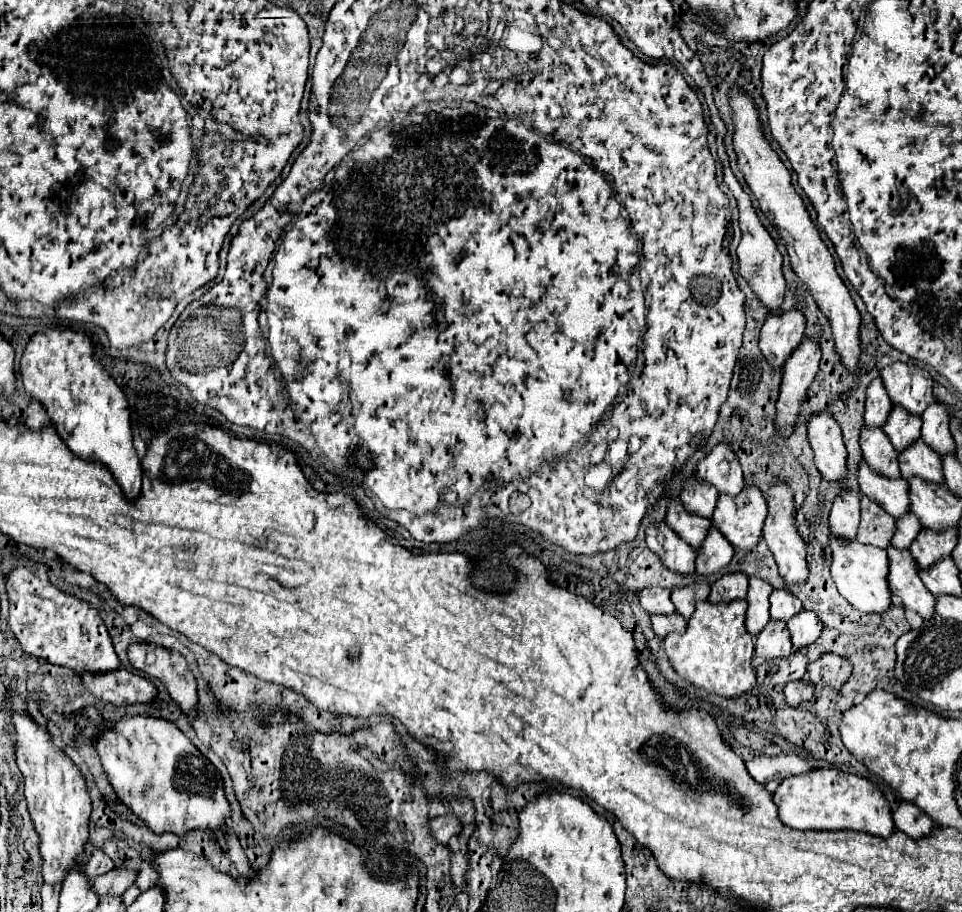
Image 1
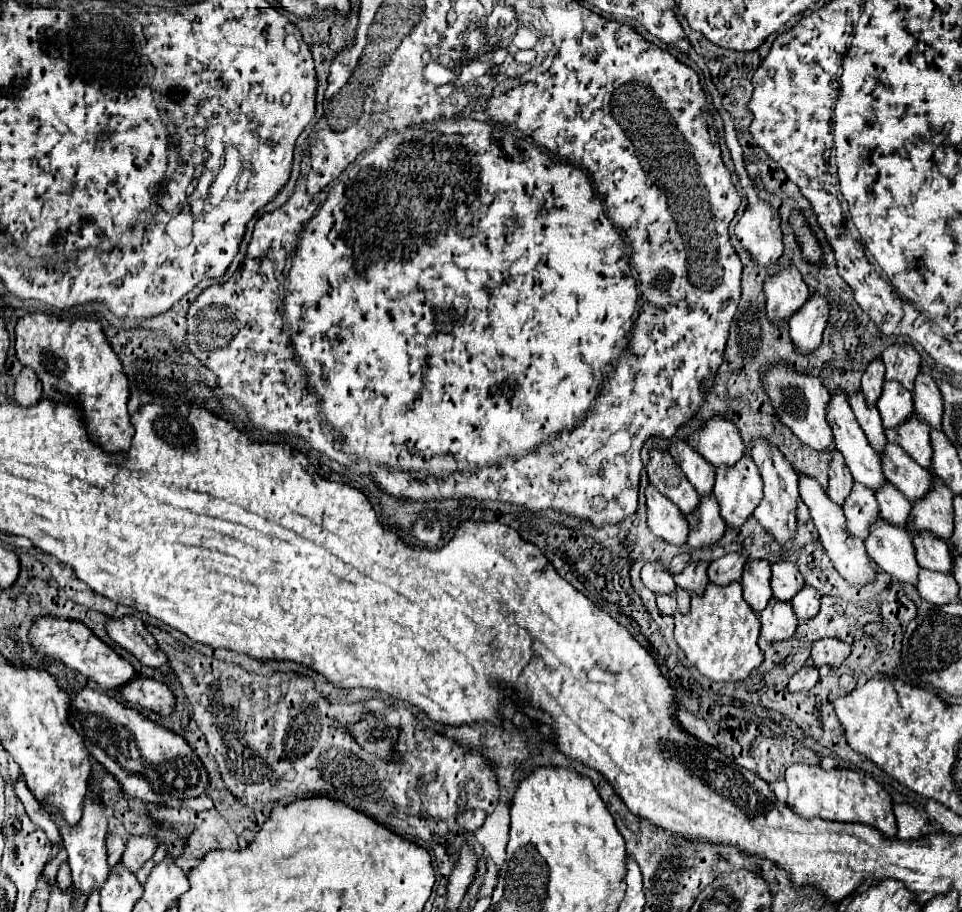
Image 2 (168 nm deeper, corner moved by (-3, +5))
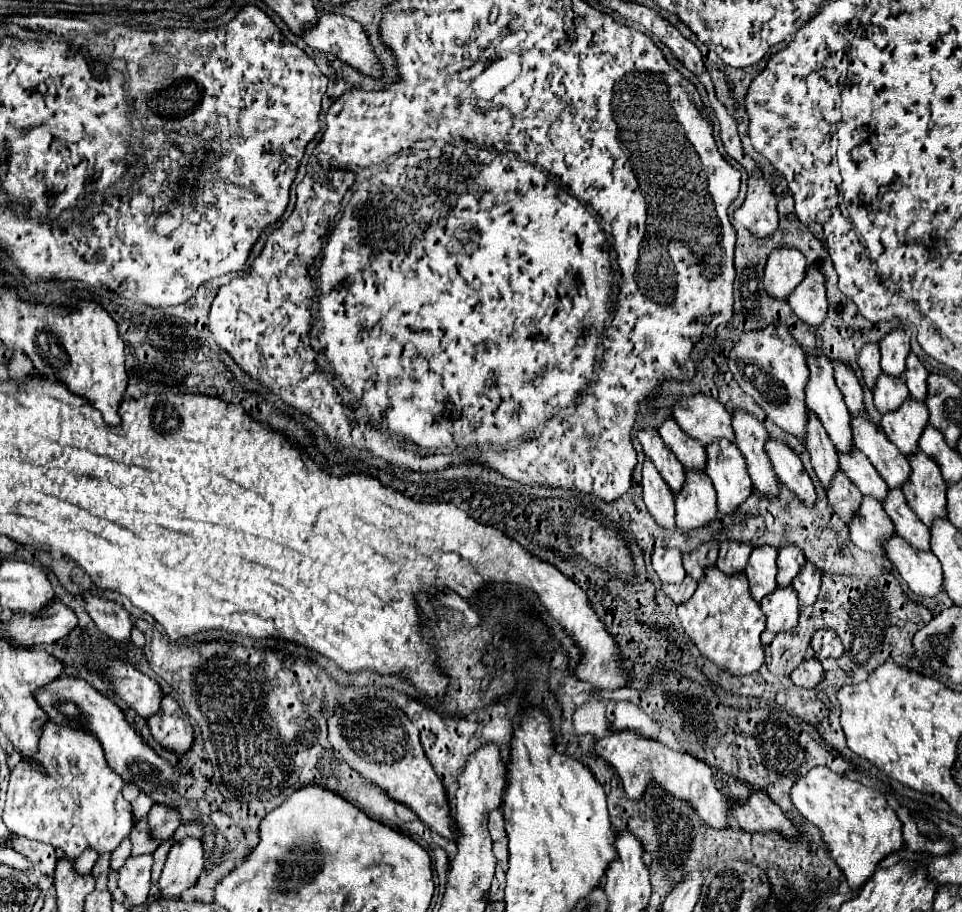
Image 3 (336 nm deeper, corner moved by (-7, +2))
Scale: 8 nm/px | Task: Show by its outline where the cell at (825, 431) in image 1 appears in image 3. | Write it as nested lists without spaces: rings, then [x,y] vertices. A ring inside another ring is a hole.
[[[767,325],[765,329],[745,331],[729,351],[729,371],[739,387],[751,395],[785,433],[803,439],[807,429],[805,383],[809,379],[809,369],[805,365],[801,345],[783,325]]]

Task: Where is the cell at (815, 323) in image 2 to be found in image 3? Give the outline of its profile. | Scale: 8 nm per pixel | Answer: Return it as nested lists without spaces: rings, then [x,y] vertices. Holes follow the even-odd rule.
[[[807,267],[805,281],[793,289],[787,303],[793,313],[807,325],[819,325],[827,315],[827,297],[825,297],[825,275],[819,269]]]

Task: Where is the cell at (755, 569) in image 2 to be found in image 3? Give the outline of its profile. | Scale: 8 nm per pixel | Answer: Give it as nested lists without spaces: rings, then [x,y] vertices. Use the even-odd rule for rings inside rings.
[[[761,545],[761,547],[753,549],[753,553],[747,561],[745,575],[749,579],[751,595],[755,601],[761,601],[767,593],[771,593],[777,587],[775,559],[777,559],[777,549],[771,545]]]

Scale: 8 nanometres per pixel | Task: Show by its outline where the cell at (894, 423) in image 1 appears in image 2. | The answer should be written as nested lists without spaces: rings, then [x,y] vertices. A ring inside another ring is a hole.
[[[885,382],[883,394],[877,400],[877,408],[881,412],[881,420],[885,428],[897,428],[897,424],[907,422],[915,414],[913,410],[913,394],[905,390],[899,382]]]

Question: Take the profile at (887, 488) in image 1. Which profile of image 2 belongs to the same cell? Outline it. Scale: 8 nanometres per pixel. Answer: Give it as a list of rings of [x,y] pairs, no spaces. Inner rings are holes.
[[[839,392],[839,394],[831,396],[831,404],[829,404],[829,410],[827,410],[827,420],[829,420],[829,424],[833,426],[835,448],[839,448],[839,452],[843,454],[845,464],[849,466],[849,470],[851,470],[855,482],[861,482],[861,484],[865,484],[865,486],[869,486],[871,490],[877,492],[877,490],[887,482],[887,480],[885,480],[885,474],[883,474],[883,470],[881,470],[881,454],[877,454],[877,452],[869,446],[869,442],[867,442],[867,438],[865,438],[861,426],[859,426],[857,420],[853,418],[853,410],[851,410],[849,400],[845,398],[845,394]]]

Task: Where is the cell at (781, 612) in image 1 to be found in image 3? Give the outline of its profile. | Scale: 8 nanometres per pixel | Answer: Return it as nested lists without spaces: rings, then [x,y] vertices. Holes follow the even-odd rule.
[[[785,545],[779,549],[777,557],[777,585],[787,587],[791,585],[793,577],[799,573],[801,565],[805,563],[805,555],[795,545]]]

